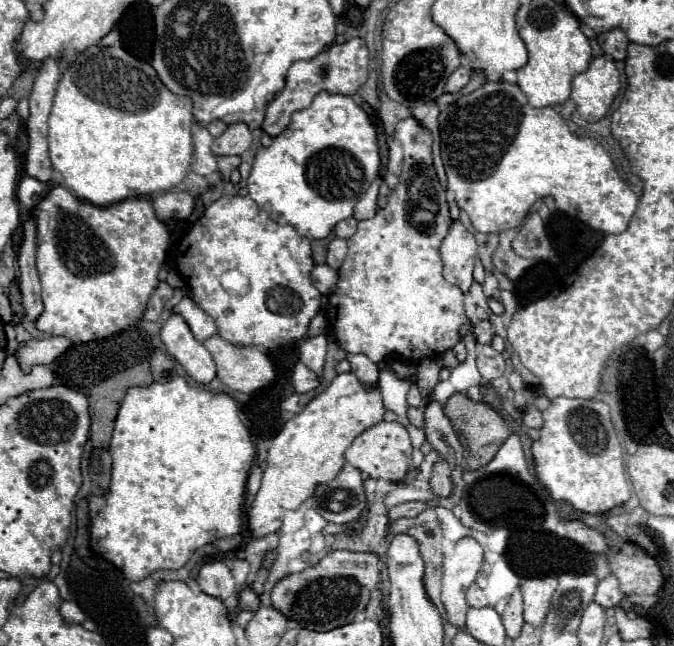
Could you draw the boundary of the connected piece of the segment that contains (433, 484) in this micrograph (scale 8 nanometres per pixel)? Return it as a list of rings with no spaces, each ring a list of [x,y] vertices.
[[[438,459],[432,469],[430,477],[430,489],[436,497],[448,497],[452,491],[452,479],[450,479],[450,467],[444,459]]]

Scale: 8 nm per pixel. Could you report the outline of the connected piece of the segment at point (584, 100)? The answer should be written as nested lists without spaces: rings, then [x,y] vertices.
[[[594,57],[590,67],[572,79],[570,99],[578,115],[588,121],[600,121],[620,89],[620,73],[610,57]]]

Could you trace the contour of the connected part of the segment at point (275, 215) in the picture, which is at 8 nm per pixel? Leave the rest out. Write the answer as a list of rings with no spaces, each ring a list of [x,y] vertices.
[[[320,91],[310,107],[292,113],[290,125],[268,147],[256,151],[246,189],[258,207],[268,211],[276,223],[292,225],[298,235],[308,239],[326,239],[336,223],[352,217],[354,205],[378,177],[378,169],[378,135],[368,113],[348,95]]]

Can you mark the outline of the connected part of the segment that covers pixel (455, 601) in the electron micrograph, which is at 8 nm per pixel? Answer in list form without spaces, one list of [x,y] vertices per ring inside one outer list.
[[[472,537],[460,539],[454,545],[454,551],[444,557],[442,605],[446,609],[448,623],[458,629],[466,629],[466,589],[476,581],[482,561],[482,547]]]

